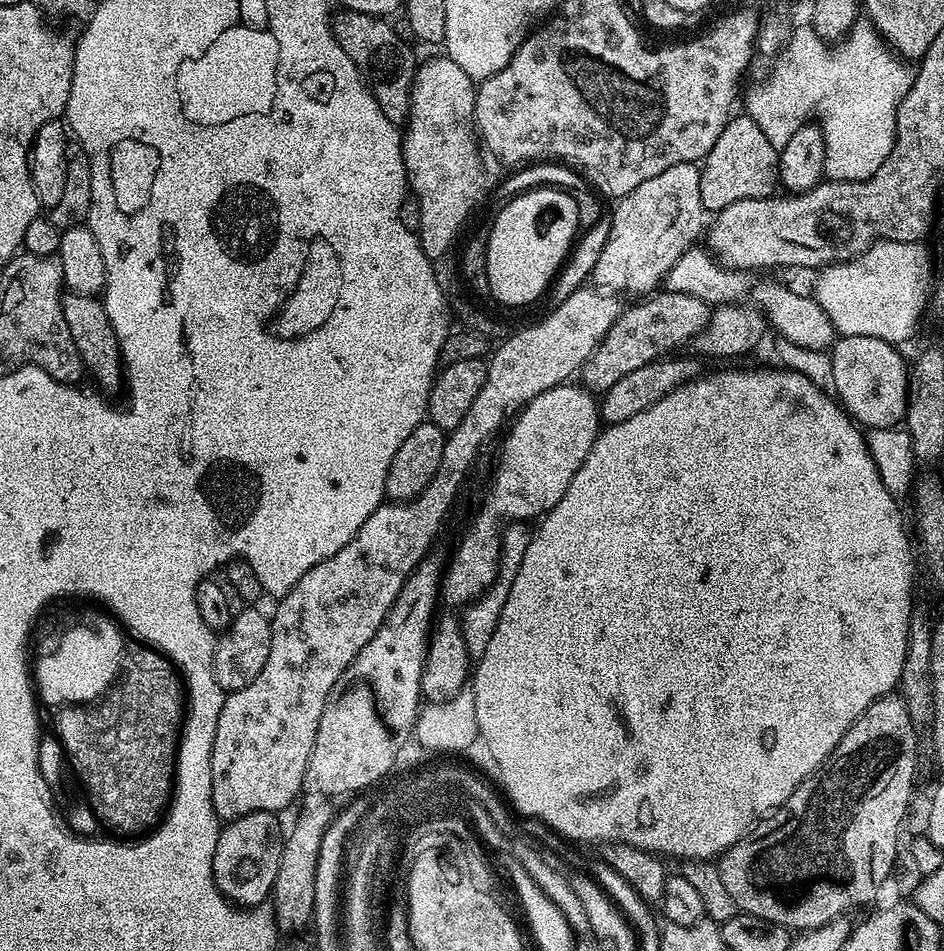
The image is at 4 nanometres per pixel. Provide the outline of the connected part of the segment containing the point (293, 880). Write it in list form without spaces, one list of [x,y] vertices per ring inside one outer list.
[[[312,804],[287,829],[282,858],[278,858],[278,878],[274,878],[270,907],[276,915],[276,927],[281,933],[296,932],[309,927],[314,906],[315,874],[318,854],[322,850],[322,838],[332,824],[333,810],[324,804]]]

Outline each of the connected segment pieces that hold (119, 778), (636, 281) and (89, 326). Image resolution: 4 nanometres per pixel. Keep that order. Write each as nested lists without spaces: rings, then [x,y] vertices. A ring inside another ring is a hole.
[[[123,627],[118,629],[118,660],[112,676],[108,682],[92,696],[82,698],[80,702],[70,702],[70,704],[60,704],[54,709],[56,715],[55,735],[58,737],[61,746],[64,748],[67,767],[80,779],[80,788],[84,791],[87,807],[91,809],[93,815],[99,820],[101,829],[109,828],[109,833],[120,838],[140,838],[151,833],[153,829],[161,823],[166,809],[174,795],[174,777],[176,775],[176,753],[180,746],[180,733],[186,715],[186,688],[182,683],[182,677],[175,664],[167,656],[157,652],[155,648],[149,648],[147,644],[133,638]]]
[[[696,164],[670,166],[670,170],[654,174],[654,178],[646,178],[642,186],[619,197],[615,204],[616,209],[610,212],[610,234],[591,279],[613,294],[644,298],[667,281],[674,262],[678,262],[705,231],[706,210],[700,197],[700,169]]]
[[[68,292],[59,301],[58,312],[62,317],[62,328],[68,331],[72,339],[71,347],[80,355],[84,363],[84,371],[89,377],[96,379],[95,387],[101,393],[116,392],[125,387],[124,359],[120,357],[120,343],[110,326],[110,318],[106,314],[103,303],[96,296],[83,296],[77,292]]]

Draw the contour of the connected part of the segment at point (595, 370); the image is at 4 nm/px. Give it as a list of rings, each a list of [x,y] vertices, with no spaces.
[[[667,290],[657,291],[647,298],[623,309],[600,345],[590,354],[582,369],[583,387],[593,394],[602,394],[614,386],[626,374],[639,370],[650,362],[675,353],[691,342],[712,317],[713,309],[702,298],[694,298],[694,294],[678,294]]]

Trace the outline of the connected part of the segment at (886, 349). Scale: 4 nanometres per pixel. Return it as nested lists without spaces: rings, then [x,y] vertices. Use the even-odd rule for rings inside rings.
[[[756,284],[752,288],[751,303],[764,313],[764,319],[780,331],[779,335],[785,340],[794,342],[803,348],[809,348],[815,352],[830,349],[832,357],[832,387],[834,396],[842,405],[845,412],[865,429],[895,428],[905,419],[908,406],[908,383],[910,377],[909,365],[904,356],[899,352],[897,345],[890,340],[884,340],[880,336],[840,336],[832,327],[830,318],[826,318],[826,312],[811,296],[803,296],[800,292],[791,292],[784,284]],[[832,339],[837,339],[837,344],[831,348]]]

